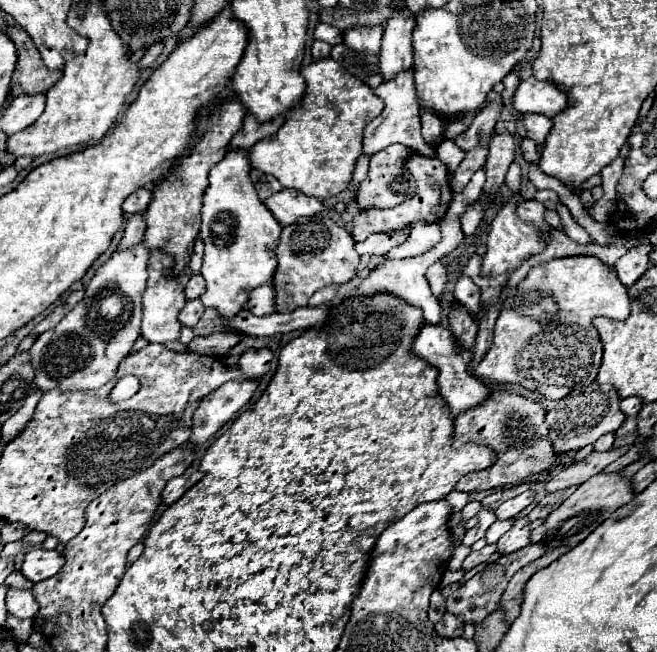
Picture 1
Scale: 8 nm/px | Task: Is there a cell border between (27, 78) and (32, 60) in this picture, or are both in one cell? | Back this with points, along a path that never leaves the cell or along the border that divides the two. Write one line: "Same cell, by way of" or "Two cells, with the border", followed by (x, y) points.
Same cell, by way of (27, 69)

